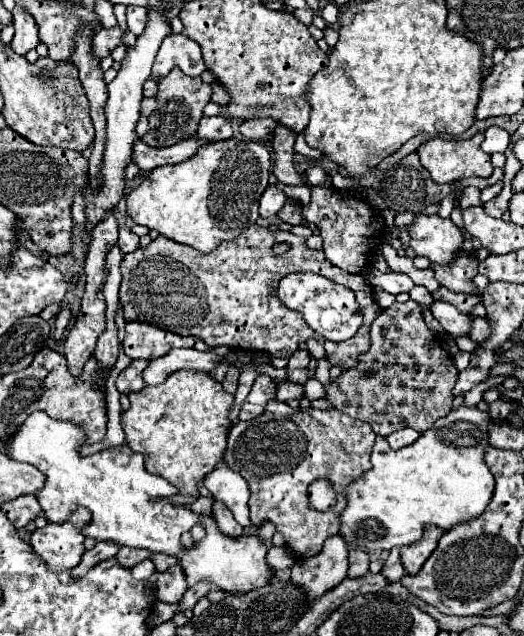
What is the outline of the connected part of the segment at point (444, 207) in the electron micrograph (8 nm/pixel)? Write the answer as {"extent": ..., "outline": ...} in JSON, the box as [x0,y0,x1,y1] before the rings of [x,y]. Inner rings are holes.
{"extent":[437,181,460,217],"outline":[[[456,181],[452,184],[451,193],[443,201],[441,201],[441,211],[437,213],[437,215],[441,215],[441,217],[449,217],[451,215],[451,211],[453,211],[453,201],[455,201],[456,190],[460,185],[460,181]]]}

